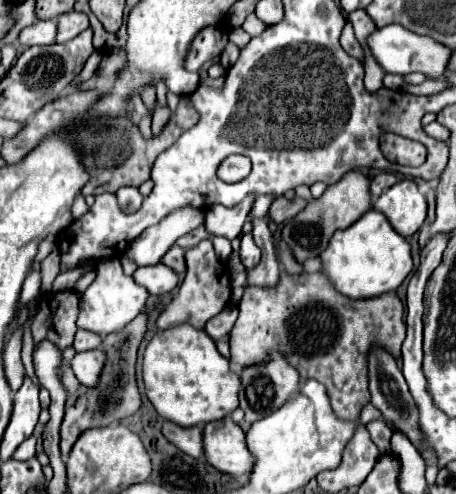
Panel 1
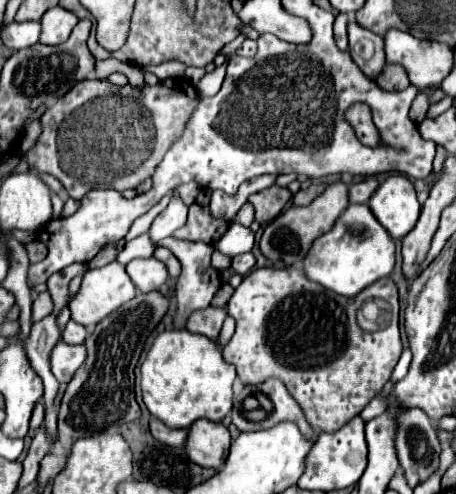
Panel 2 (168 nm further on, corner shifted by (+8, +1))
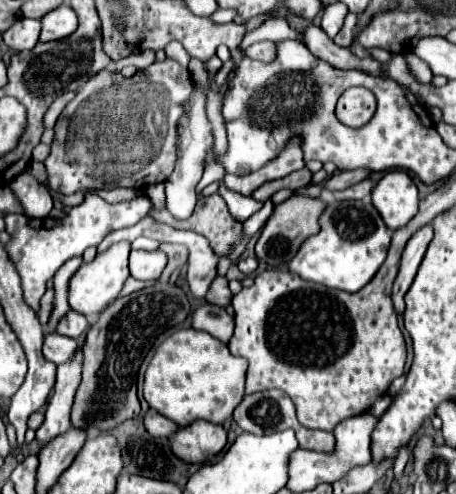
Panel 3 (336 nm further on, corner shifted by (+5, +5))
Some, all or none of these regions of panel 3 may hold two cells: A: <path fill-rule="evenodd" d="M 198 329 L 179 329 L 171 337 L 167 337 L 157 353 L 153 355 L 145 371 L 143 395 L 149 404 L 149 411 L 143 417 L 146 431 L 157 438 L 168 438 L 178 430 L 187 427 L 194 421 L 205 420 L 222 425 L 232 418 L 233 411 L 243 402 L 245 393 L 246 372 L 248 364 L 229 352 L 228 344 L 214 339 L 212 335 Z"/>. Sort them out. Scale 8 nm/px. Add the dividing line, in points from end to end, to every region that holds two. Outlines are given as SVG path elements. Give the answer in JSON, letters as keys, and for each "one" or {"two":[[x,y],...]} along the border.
{"A":{"two":[[150,408],[152,407],[170,418],[178,426]]}}

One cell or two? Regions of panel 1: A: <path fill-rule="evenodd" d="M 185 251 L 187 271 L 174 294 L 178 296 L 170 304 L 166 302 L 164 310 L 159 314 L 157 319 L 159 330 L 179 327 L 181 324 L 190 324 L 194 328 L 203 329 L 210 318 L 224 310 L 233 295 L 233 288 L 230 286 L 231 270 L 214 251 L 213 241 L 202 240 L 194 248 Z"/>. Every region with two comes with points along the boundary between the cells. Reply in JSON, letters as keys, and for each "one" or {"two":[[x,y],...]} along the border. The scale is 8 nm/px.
{"A":"one"}

